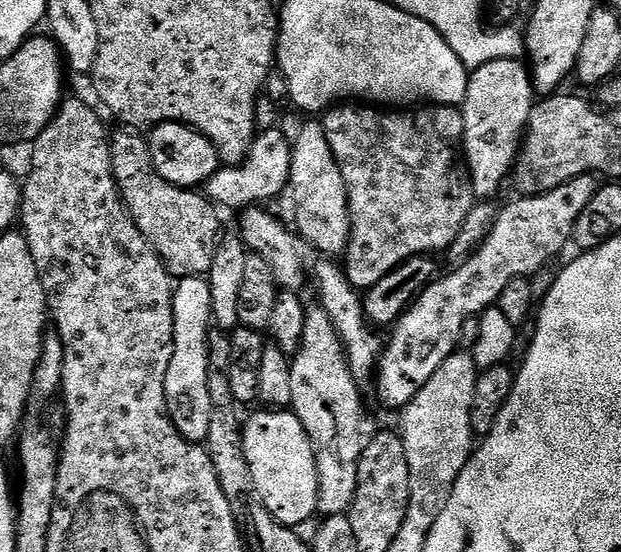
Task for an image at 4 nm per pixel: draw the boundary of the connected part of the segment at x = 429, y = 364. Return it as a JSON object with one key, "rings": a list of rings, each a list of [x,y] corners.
{"rings":[[[582,175],[557,189],[553,189],[544,195],[528,195],[516,198],[516,203],[511,203],[507,208],[500,210],[495,217],[495,223],[491,226],[491,232],[487,234],[479,250],[464,259],[448,275],[440,274],[431,280],[420,291],[415,302],[408,307],[399,322],[390,332],[391,340],[386,340],[383,353],[379,356],[377,368],[377,384],[379,383],[379,399],[387,407],[402,409],[417,397],[417,393],[441,369],[445,360],[460,350],[459,338],[467,318],[478,316],[485,309],[496,306],[501,297],[501,289],[509,285],[514,279],[526,279],[537,269],[541,269],[546,263],[552,262],[553,257],[559,257],[563,246],[571,243],[571,234],[575,228],[577,217],[589,201],[598,193],[601,183],[596,176]]]}

